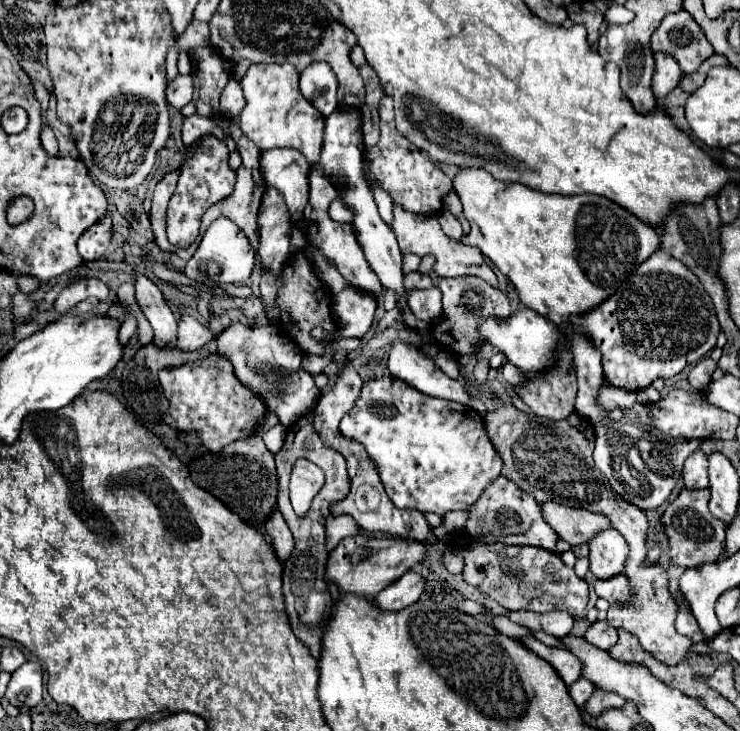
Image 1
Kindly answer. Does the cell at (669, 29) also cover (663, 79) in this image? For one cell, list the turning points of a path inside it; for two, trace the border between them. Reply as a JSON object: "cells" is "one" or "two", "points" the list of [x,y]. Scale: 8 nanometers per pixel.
{"cells":"two","points":[[654,52],[672,55],[678,62],[683,75]]}

